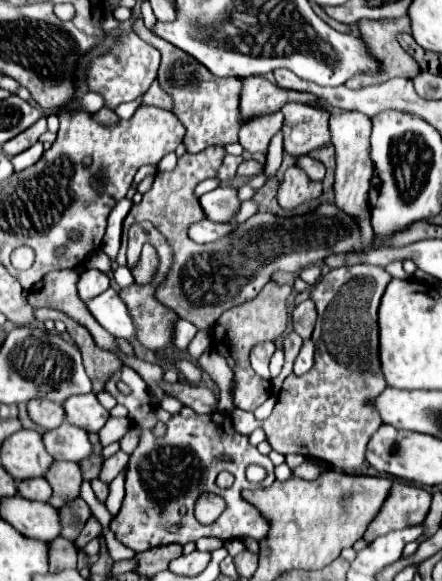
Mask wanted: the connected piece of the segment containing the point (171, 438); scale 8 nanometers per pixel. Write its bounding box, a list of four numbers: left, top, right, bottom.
[104,366,274,552]

